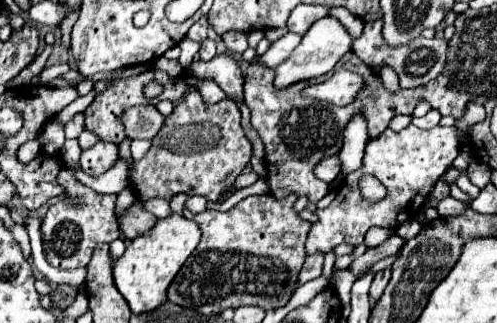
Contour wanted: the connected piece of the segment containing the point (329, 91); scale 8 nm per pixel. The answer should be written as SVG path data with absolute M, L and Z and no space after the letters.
M337 70L327 80L305 88L305 94L320 102L342 107L351 104L363 90L365 80L349 70Z

